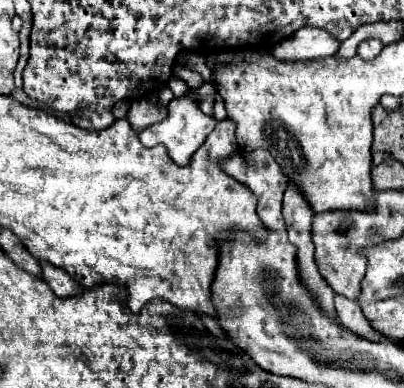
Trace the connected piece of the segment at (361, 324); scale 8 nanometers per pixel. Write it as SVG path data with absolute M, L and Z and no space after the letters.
M334 295L334 305L336 305L336 313L340 323L350 329L352 333L358 333L370 341L378 341L384 339L382 335L378 335L374 329L370 329L370 323L364 319L364 313L360 309L358 303L342 297L342 295Z

